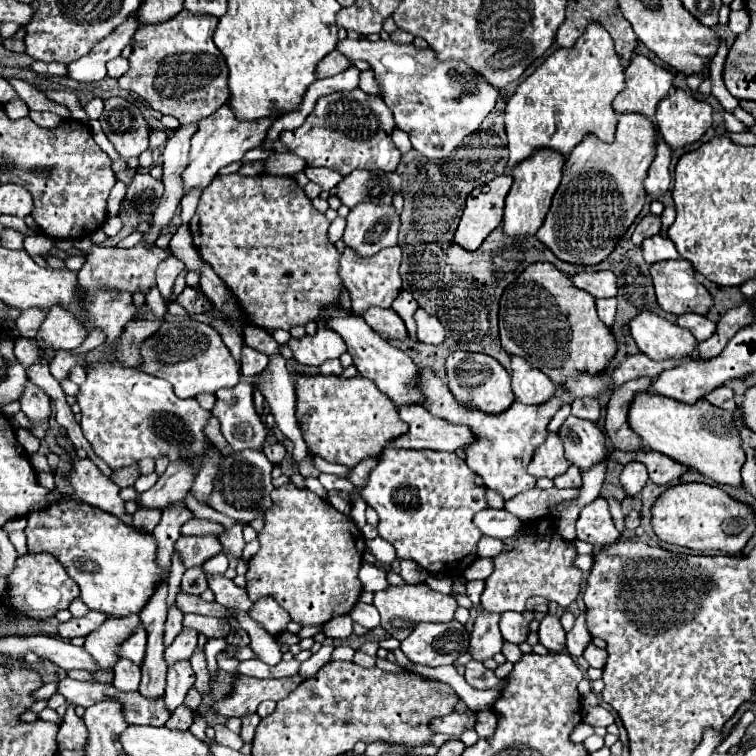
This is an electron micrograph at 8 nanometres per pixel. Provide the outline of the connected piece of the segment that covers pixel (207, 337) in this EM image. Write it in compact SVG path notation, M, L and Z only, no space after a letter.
M182 320L178 324L164 322L162 328L142 346L142 370L168 380L180 398L196 398L202 392L216 392L240 382L240 362L230 354L222 336L210 326L196 320Z

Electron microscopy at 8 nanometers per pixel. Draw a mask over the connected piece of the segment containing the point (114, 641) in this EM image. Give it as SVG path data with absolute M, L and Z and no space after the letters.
M136 614L106 620L98 630L86 636L84 648L96 658L96 662L100 662L100 666L112 668L112 662L118 658L116 646L120 646L120 642L124 642L136 626L140 626L140 618Z

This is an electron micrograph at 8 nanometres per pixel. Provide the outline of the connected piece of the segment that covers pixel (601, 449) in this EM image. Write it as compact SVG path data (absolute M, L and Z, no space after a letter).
M568 416L558 430L558 436L564 442L566 460L580 470L590 470L592 466L606 462L606 434L594 422Z

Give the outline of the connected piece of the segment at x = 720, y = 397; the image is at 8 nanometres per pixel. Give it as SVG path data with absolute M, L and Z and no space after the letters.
M720 386L720 388L712 390L712 394L708 394L706 400L708 400L710 404L718 406L718 408L724 408L724 410L732 410L732 412L734 412L734 410L738 408L734 396L736 396L736 394L734 394L734 390L732 390L730 386Z

